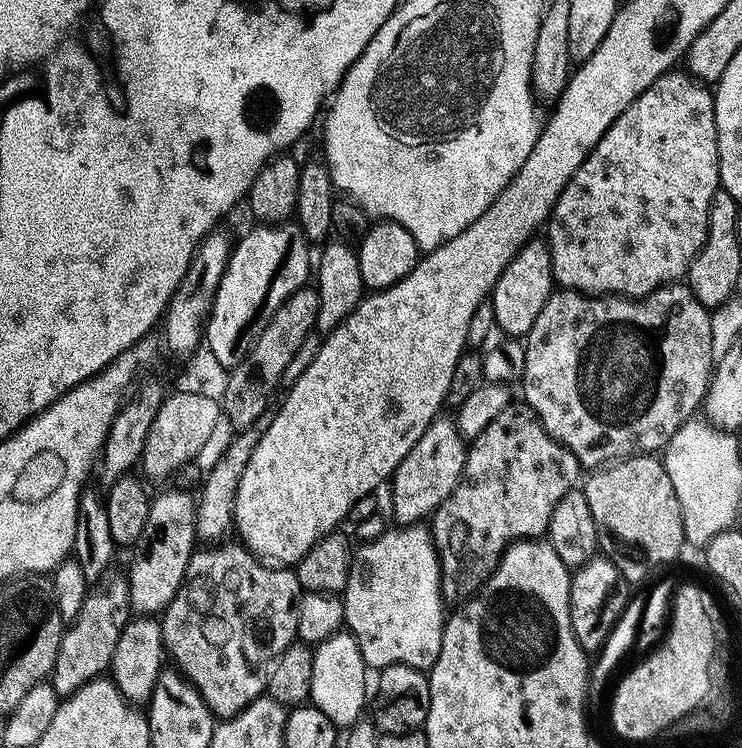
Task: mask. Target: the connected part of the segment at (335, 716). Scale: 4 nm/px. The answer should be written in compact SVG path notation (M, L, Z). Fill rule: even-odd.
M341 630L315 645L315 649L310 703L322 710L322 714L326 714L336 724L337 729L347 730L365 715L366 701L370 696L370 676L368 680L364 673L366 665L360 653L360 643L351 632Z

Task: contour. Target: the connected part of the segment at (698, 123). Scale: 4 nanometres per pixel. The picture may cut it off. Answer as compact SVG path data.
M680 71L659 76L610 125L552 207L550 224L556 227L556 237L550 240L550 251L557 285L582 286L585 293L595 293L600 280L596 255L612 259L613 268L604 280L607 291L629 298L643 297L662 284L679 281L687 273L702 238L708 234L708 211L720 187L720 159L713 93Z

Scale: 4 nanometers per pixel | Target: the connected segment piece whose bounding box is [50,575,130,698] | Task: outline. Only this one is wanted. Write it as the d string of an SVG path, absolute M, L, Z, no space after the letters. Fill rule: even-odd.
M120 575L107 580L97 583L85 596L82 610L65 627L62 642L58 642L58 658L52 667L50 682L62 698L71 696L82 686L103 677L109 671L121 628L130 619L127 579Z

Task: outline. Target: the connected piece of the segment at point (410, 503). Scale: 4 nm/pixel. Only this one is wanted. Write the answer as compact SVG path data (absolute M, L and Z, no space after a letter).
M437 418L432 425L418 438L418 442L402 458L396 467L396 512L404 518L420 518L420 515L435 512L444 499L456 489L460 477L464 475L464 457L466 455L466 440L460 437L461 429L455 419Z

